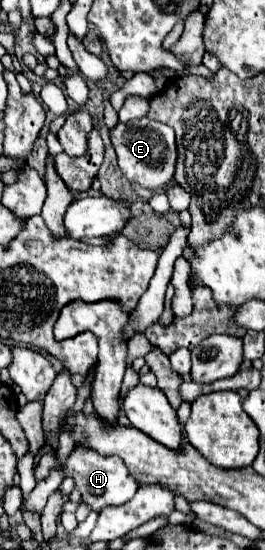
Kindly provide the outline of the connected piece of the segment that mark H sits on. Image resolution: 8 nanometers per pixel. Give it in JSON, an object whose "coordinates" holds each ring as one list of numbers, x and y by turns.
{"coordinates":[[80,444,74,446,74,450,70,452,70,456,66,458,64,464,60,464,56,452,44,450,40,454,40,462,34,468,34,478,44,480,52,470,60,470,64,476,74,478,74,488,80,492,82,502,88,504,92,512,100,512,104,506,120,506,124,502,128,502,134,496,134,492,138,490,138,482,128,474,128,468,124,466,124,462,120,462,120,458,100,456]]}

